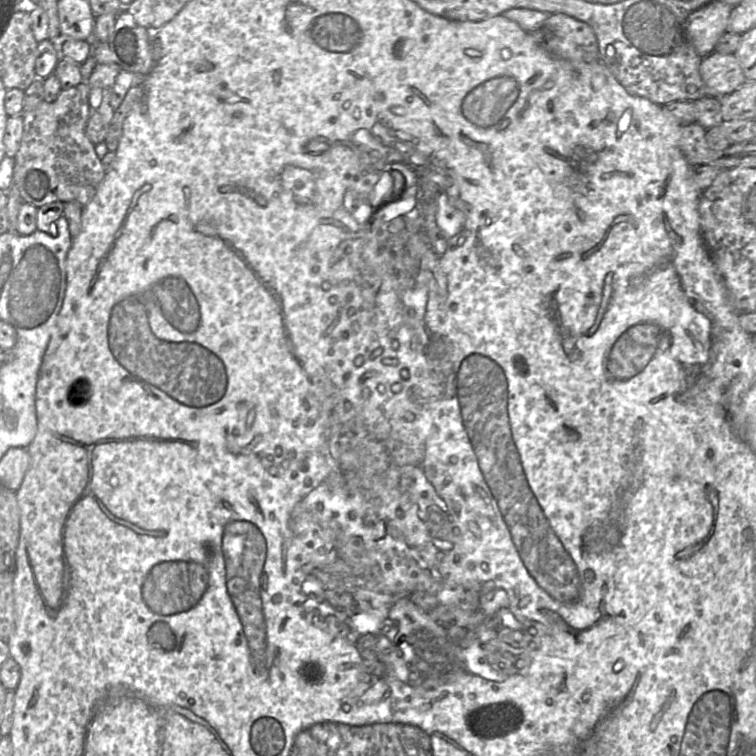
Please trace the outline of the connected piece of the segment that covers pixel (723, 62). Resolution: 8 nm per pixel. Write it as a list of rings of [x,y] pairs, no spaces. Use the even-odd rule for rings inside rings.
[[[713,51],[702,59],[699,72],[712,97],[728,95],[747,81],[734,54]]]

